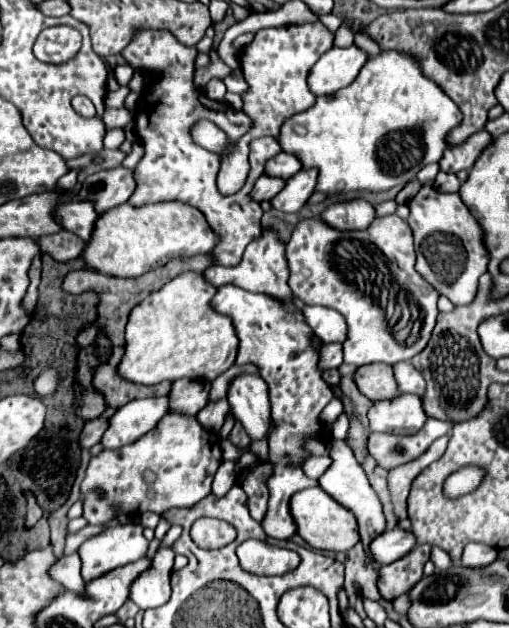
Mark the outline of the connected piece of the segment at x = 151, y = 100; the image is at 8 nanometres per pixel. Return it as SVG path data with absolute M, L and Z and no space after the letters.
M141 29L133 31L129 45L121 51L121 57L135 69L141 69L149 81L141 93L141 101L137 103L135 113L135 135L139 137L139 143L145 149L145 155L133 169L135 177L135 191L129 197L129 205L141 207L149 203L163 203L163 201L181 201L191 207L197 207L207 223L211 225L213 233L217 235L219 243L213 247L211 257L213 265L223 267L235 267L241 261L241 255L245 247L261 237L261 207L259 203L249 199L249 191L255 185L255 179L261 177L263 165L267 159L281 153L281 147L275 137L267 135L261 139L255 139L251 143L251 157L249 165L251 171L247 175L245 185L233 193L233 195L221 195L215 177L219 173L221 157L219 153L211 153L207 149L201 149L195 145L189 137L189 127L199 119L213 121L219 129L227 133L227 137L237 143L239 137L243 137L251 127L253 121L247 113L233 109L231 105L223 101L211 101L197 85L195 85L195 57L197 49L187 47L171 35L167 29Z

